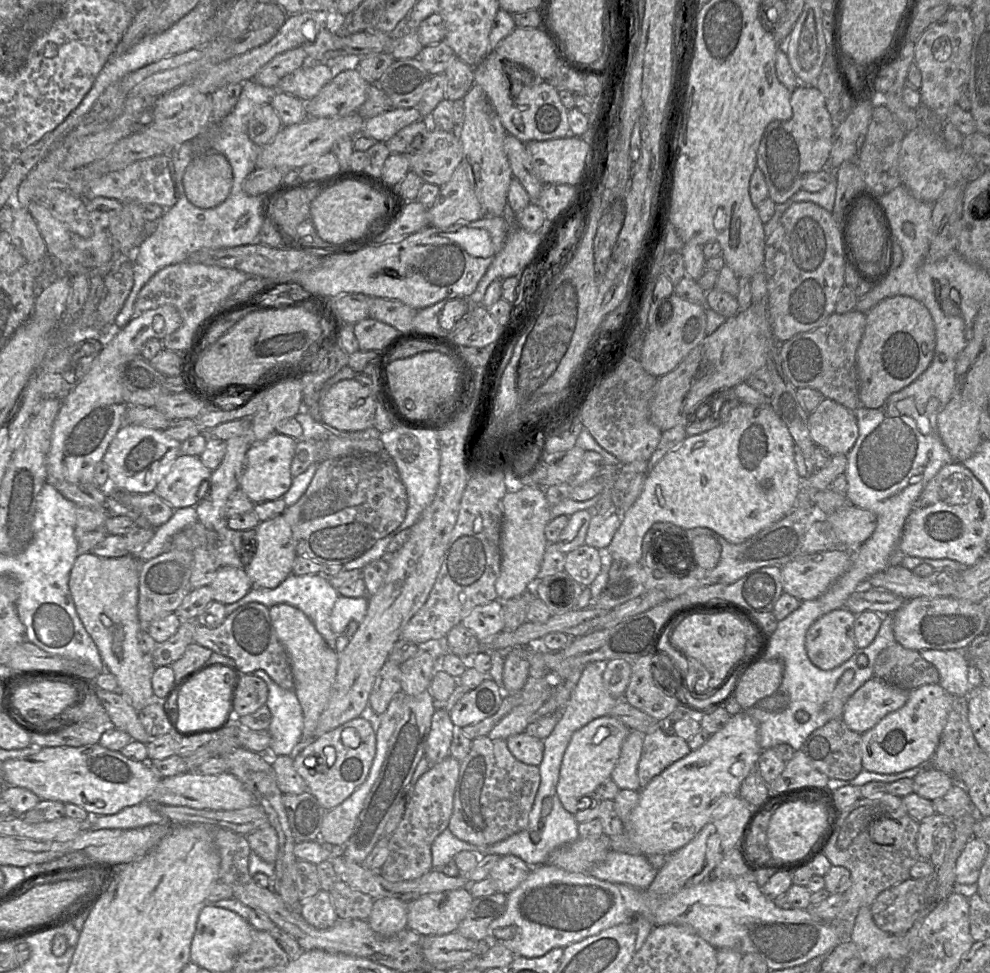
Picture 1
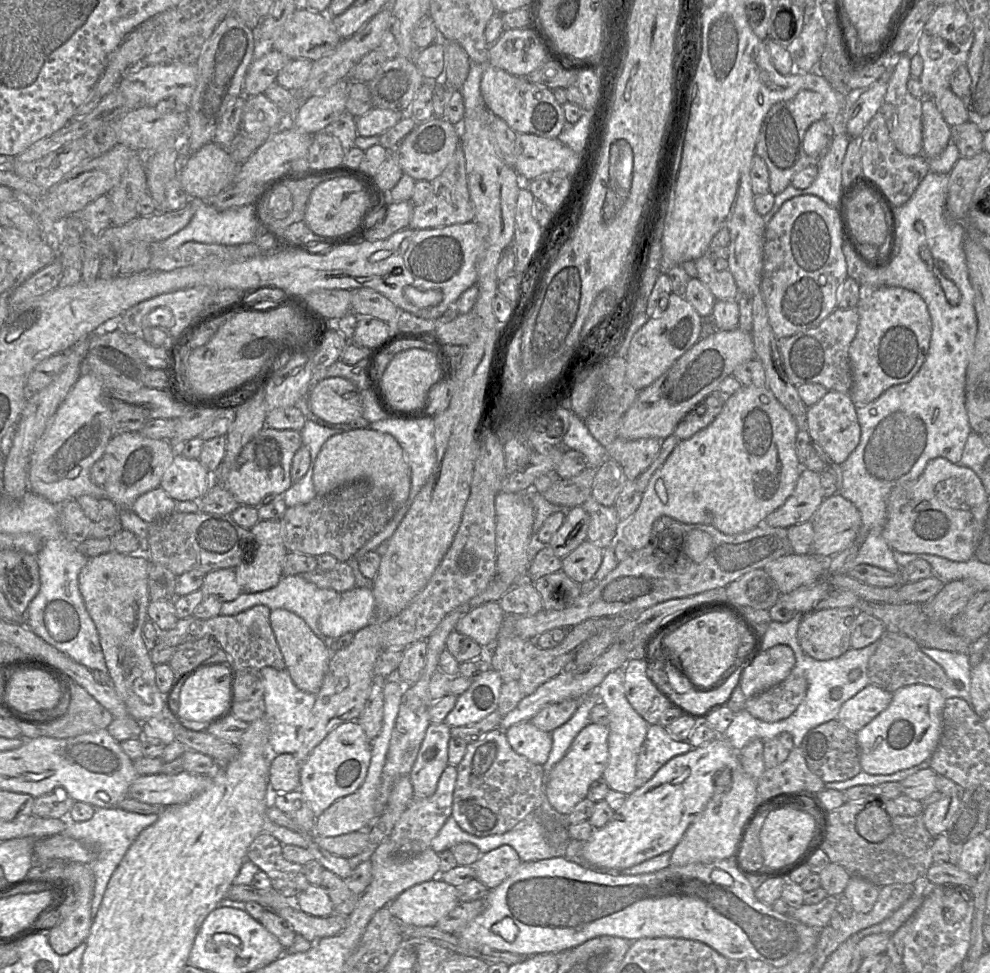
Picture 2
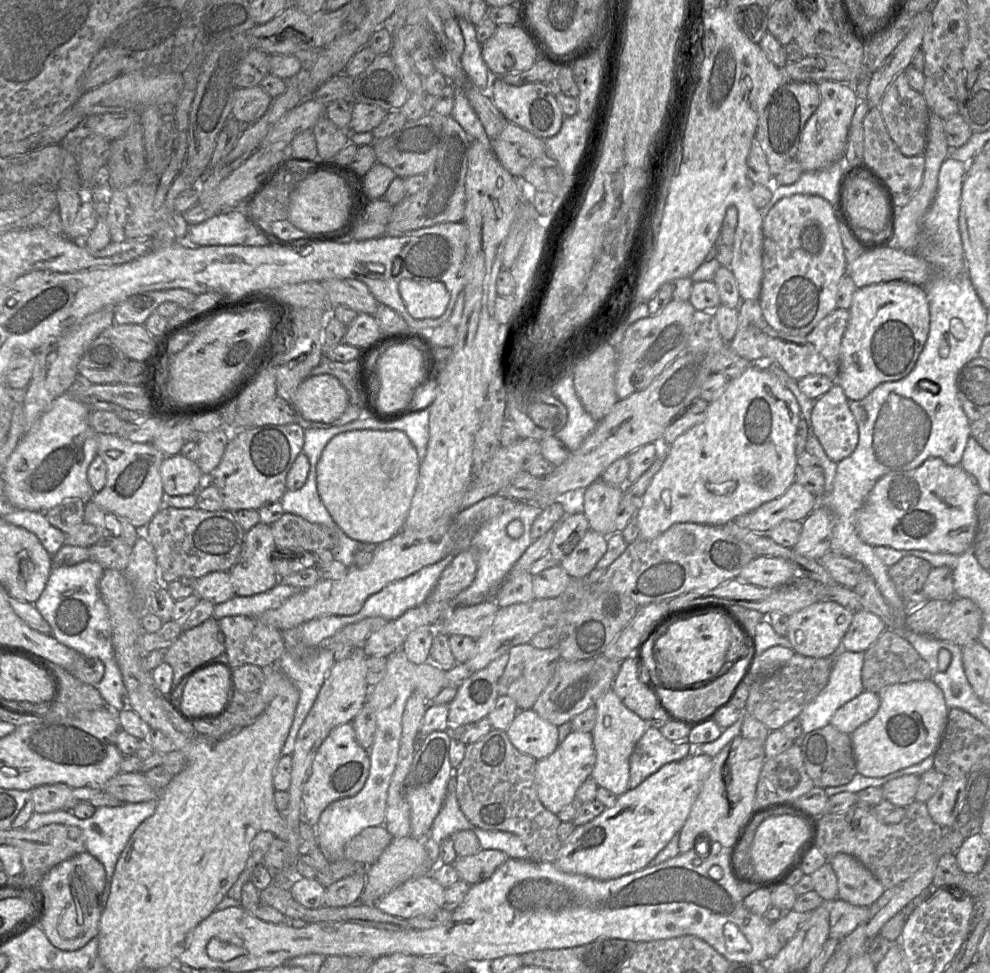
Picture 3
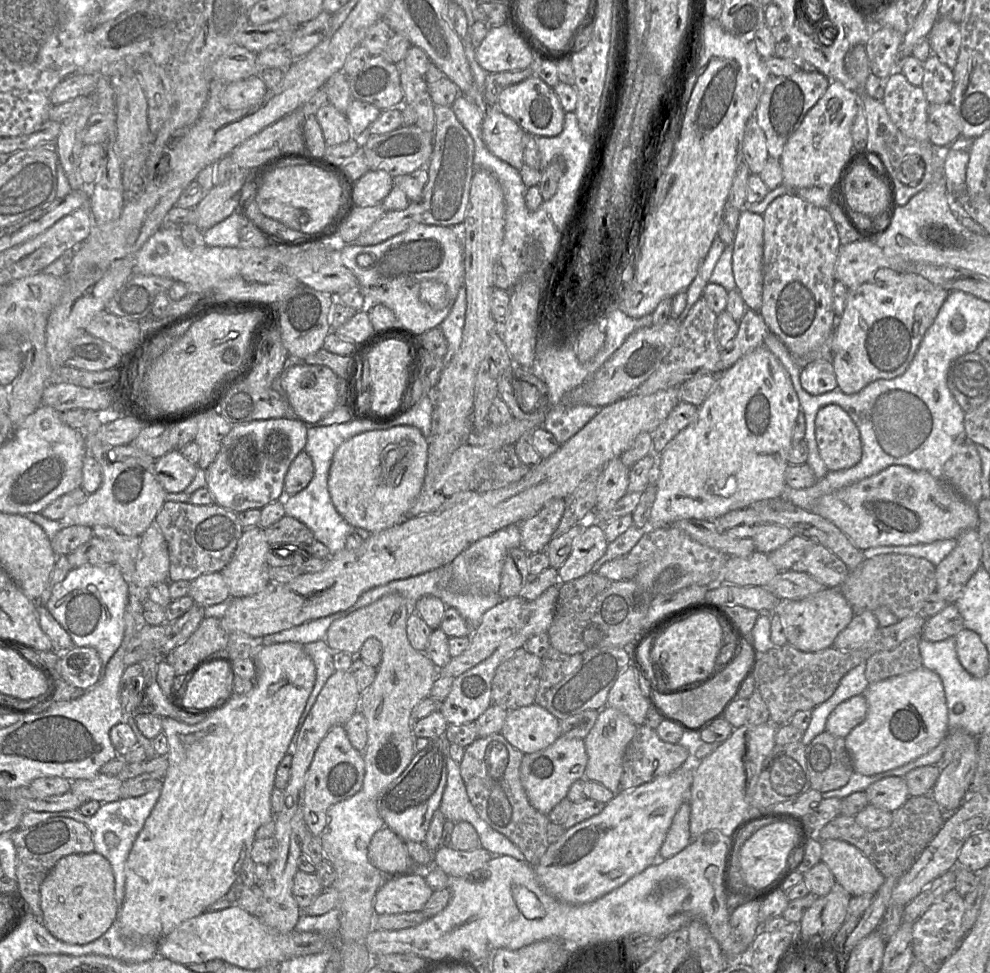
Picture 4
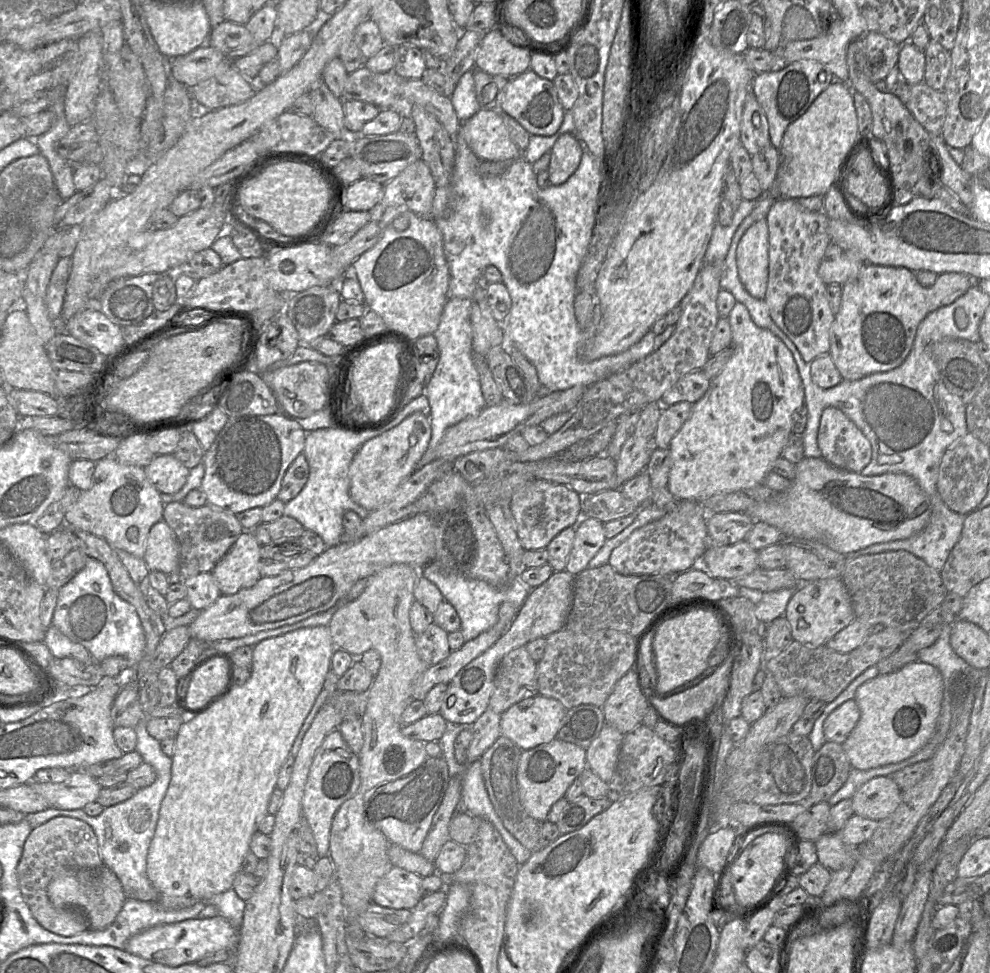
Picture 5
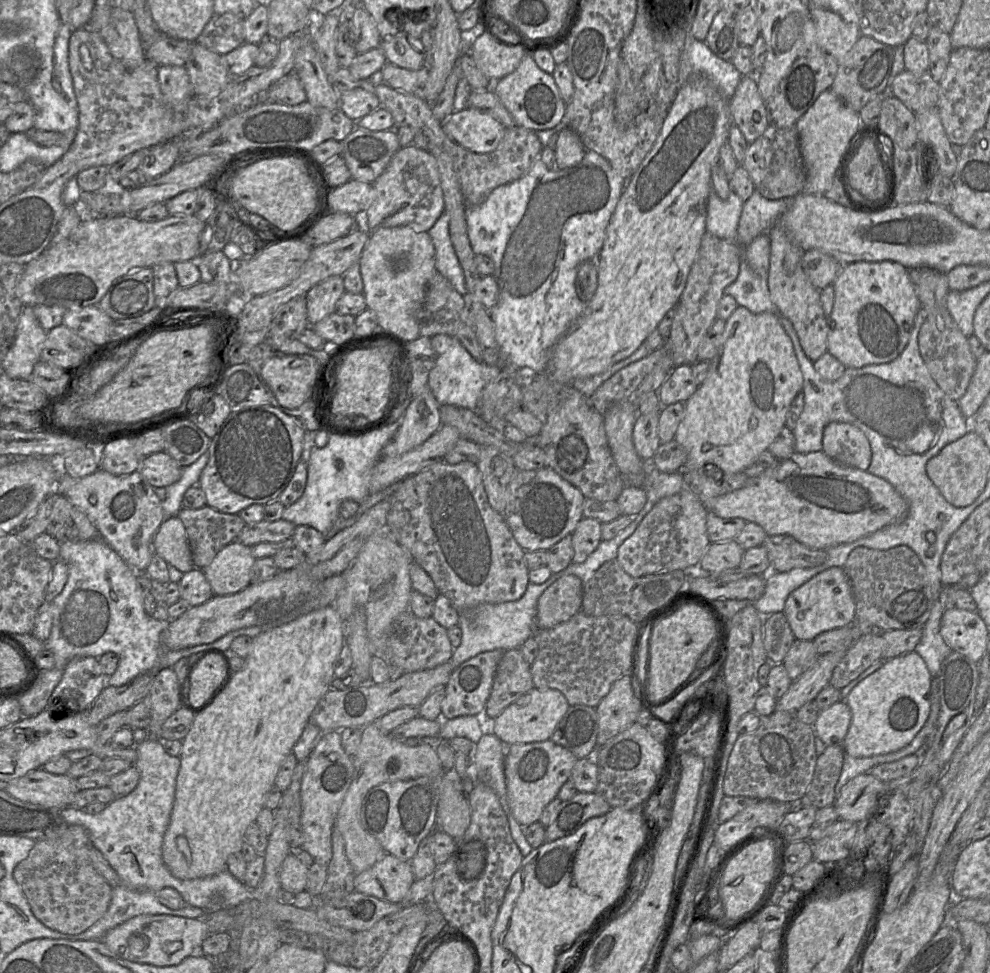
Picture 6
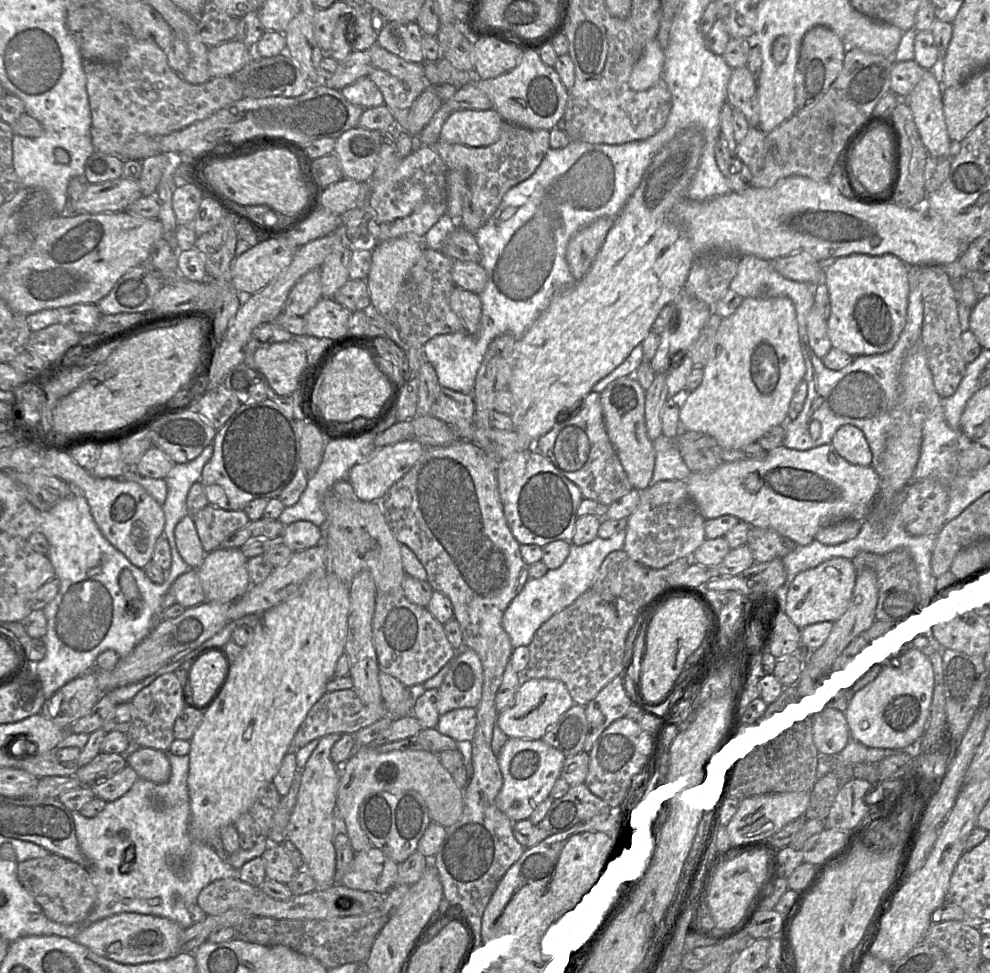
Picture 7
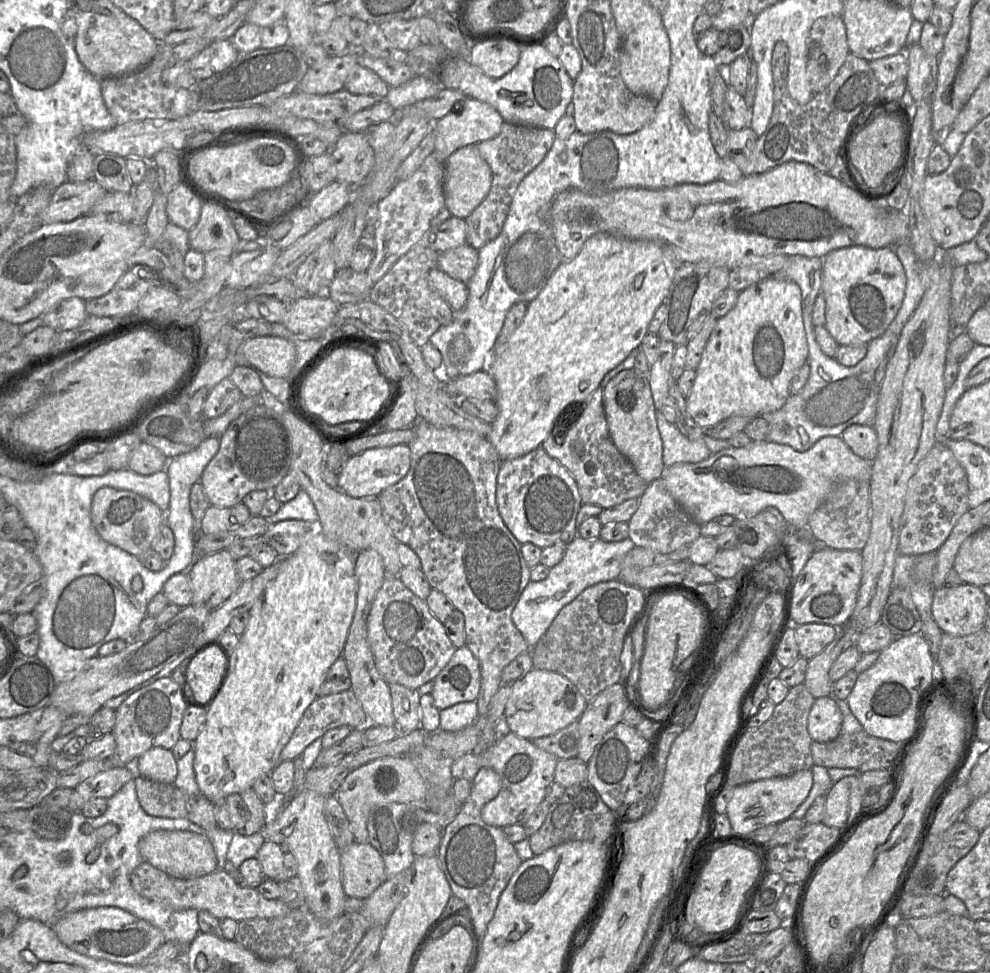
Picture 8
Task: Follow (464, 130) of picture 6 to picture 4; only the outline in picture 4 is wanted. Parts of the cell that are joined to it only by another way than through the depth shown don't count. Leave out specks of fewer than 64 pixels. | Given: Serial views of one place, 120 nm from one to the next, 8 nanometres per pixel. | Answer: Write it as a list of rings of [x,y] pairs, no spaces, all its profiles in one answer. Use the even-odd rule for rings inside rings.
[[[497,106],[487,107],[482,124],[482,137],[487,148],[517,170],[524,162],[522,140],[524,130]]]

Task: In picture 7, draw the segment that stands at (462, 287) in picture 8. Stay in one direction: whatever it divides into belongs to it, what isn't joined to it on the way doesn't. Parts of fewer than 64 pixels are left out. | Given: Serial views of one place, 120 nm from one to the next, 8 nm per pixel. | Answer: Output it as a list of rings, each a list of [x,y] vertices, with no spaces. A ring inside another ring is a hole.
[[[455,287],[450,295],[450,306],[460,318],[466,333],[477,335],[482,315],[481,301],[477,294]]]

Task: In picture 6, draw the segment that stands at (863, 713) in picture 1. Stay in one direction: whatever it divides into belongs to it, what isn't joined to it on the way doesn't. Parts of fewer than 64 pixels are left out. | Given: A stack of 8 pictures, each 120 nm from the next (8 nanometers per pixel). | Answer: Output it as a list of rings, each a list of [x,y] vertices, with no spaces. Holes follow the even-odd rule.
[[[839,701],[821,710],[813,724],[815,736],[826,746],[842,746],[851,723],[851,710],[845,701]]]

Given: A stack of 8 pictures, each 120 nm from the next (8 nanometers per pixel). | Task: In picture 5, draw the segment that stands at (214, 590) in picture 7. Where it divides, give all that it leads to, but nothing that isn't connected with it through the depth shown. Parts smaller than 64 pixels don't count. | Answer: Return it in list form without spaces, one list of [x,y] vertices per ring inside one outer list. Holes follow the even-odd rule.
[[[243,531],[211,571],[222,595],[233,595],[254,586],[260,573],[260,548],[252,531]]]

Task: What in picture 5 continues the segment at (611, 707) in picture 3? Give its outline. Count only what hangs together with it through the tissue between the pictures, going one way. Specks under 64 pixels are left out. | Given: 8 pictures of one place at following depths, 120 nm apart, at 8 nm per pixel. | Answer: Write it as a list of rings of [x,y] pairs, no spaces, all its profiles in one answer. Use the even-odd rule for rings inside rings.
[[[605,723],[586,750],[587,767],[608,783],[614,774],[624,735]]]

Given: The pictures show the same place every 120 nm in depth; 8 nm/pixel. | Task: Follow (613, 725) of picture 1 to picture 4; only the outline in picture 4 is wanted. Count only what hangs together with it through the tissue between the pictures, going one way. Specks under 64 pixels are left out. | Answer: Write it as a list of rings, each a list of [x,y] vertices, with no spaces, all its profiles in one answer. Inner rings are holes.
[[[559,737],[549,747],[523,756],[520,766],[522,785],[530,804],[540,813],[548,815],[565,797],[571,785],[585,777],[588,756],[584,739]]]

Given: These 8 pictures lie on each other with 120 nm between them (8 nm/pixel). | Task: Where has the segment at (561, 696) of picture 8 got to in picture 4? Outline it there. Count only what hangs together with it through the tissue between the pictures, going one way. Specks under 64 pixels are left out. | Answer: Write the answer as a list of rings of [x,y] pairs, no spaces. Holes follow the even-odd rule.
[[[533,703],[508,712],[501,734],[524,755],[543,750],[559,737],[560,720]]]

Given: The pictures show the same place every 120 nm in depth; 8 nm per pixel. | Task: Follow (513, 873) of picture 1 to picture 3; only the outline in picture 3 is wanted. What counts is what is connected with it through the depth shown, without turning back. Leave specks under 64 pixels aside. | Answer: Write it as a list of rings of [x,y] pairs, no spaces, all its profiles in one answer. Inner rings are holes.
[[[481,849],[471,856],[458,856],[452,863],[461,880],[470,885],[489,879],[494,872],[509,859],[509,856],[500,850]]]

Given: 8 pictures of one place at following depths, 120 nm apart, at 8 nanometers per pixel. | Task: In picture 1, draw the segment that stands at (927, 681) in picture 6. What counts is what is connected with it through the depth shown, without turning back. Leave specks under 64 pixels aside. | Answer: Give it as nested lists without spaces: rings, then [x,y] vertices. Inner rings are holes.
[[[927,684],[911,690],[903,707],[889,713],[861,735],[863,769],[893,774],[927,765],[936,751],[949,714],[954,708],[958,708],[958,698],[963,697],[950,694],[938,684]]]

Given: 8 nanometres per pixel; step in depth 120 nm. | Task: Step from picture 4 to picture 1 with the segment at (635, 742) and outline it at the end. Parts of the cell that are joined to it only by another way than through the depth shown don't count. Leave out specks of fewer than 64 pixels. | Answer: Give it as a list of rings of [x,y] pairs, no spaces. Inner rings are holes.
[[[661,725],[647,733],[637,769],[640,788],[647,786],[654,777],[690,752],[687,741],[671,732],[670,728]]]

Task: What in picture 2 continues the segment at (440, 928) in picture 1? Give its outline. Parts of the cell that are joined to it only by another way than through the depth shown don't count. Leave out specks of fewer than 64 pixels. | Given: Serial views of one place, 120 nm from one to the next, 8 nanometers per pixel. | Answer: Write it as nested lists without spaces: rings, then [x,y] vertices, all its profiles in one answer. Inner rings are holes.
[[[431,879],[404,890],[388,909],[404,924],[432,927],[458,903],[458,887]]]

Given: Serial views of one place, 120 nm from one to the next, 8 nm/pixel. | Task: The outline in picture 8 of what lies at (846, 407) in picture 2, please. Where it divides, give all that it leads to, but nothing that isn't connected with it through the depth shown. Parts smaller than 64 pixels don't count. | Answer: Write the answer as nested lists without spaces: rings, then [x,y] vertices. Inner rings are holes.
[[[852,424],[844,429],[842,440],[860,458],[871,462],[878,451],[878,438],[873,426]]]

